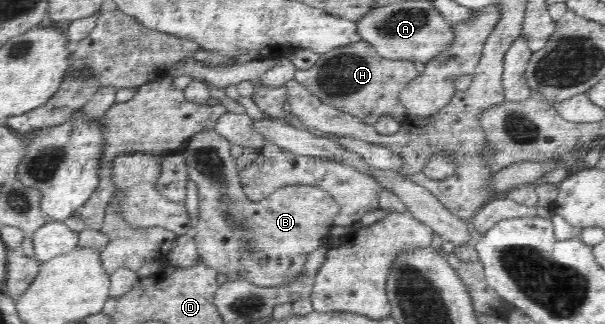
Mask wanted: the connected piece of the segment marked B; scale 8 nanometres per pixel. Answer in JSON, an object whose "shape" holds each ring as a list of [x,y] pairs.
{"shape":[[[209,130],[201,132],[201,134],[191,139],[180,150],[181,154],[185,157],[186,166],[188,169],[188,176],[190,180],[195,182],[198,190],[198,224],[193,230],[194,242],[196,244],[196,250],[203,263],[214,268],[219,274],[225,274],[228,280],[246,280],[256,284],[257,286],[265,287],[280,287],[287,284],[289,281],[300,277],[300,274],[305,271],[305,261],[308,259],[310,252],[316,251],[323,244],[327,244],[326,238],[328,237],[329,229],[335,225],[334,218],[340,213],[339,203],[326,191],[316,186],[311,185],[289,185],[280,189],[277,189],[270,197],[257,202],[253,202],[246,198],[244,190],[242,189],[241,179],[239,179],[239,172],[236,168],[236,158],[231,156],[230,146],[232,144],[218,132]]]}

